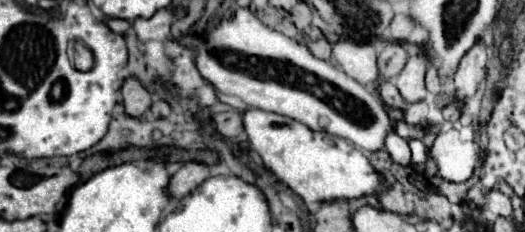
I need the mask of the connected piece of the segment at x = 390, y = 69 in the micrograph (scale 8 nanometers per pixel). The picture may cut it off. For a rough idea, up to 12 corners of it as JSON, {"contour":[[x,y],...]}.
{"contour":[[390,42],[378,56],[382,80],[400,74],[408,60],[402,42]]}

